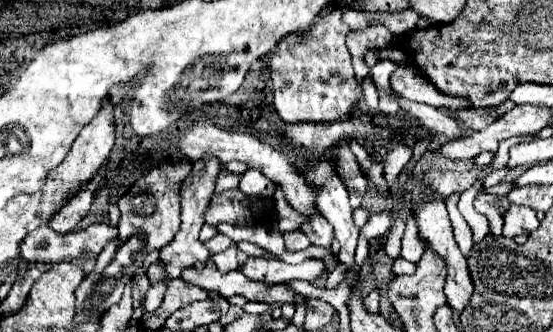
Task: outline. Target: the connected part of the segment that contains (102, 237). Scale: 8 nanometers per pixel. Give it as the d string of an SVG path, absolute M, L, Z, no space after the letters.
M95 223L95 225L89 225L87 229L67 233L67 235L59 235L47 225L43 225L31 231L31 235L27 235L27 239L21 243L21 257L29 263L51 263L51 265L61 263L65 259L91 259L91 257L97 257L103 251L103 247L111 239L115 239L115 235L117 235L117 227L109 227L107 223Z

